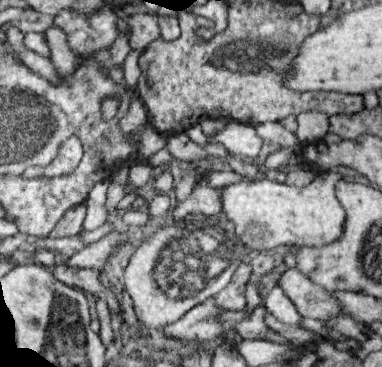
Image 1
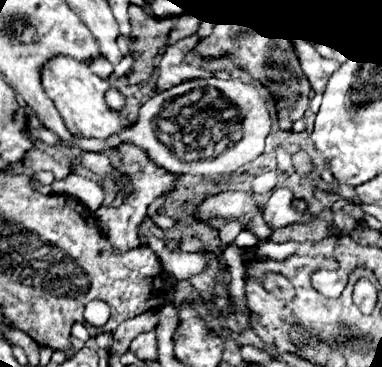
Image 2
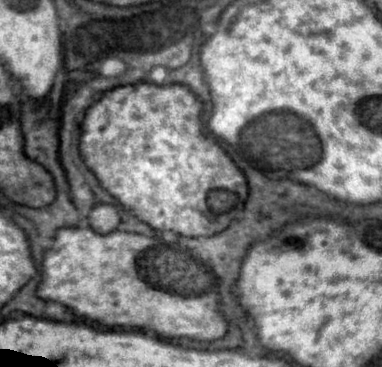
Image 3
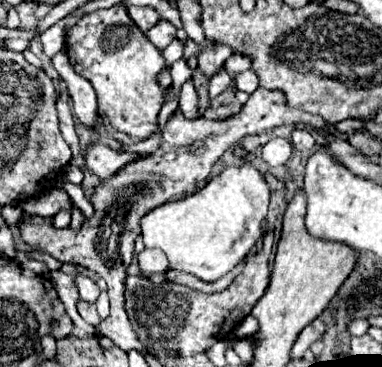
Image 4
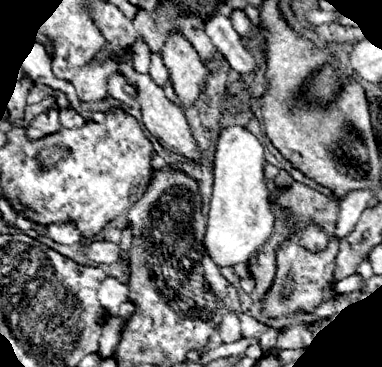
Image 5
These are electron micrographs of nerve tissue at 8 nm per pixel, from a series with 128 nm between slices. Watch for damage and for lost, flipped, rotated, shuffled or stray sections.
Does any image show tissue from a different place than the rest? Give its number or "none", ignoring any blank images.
3

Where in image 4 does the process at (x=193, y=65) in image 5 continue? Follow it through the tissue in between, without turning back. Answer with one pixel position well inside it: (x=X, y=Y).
(x=104, y=244)

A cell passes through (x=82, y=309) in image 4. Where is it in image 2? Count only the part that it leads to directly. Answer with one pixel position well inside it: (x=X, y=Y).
(x=318, y=69)

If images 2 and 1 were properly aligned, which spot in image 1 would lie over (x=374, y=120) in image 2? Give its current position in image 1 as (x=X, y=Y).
(x=40, y=343)

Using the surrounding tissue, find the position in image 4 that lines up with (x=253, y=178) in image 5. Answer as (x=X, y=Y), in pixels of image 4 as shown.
(x=246, y=212)

